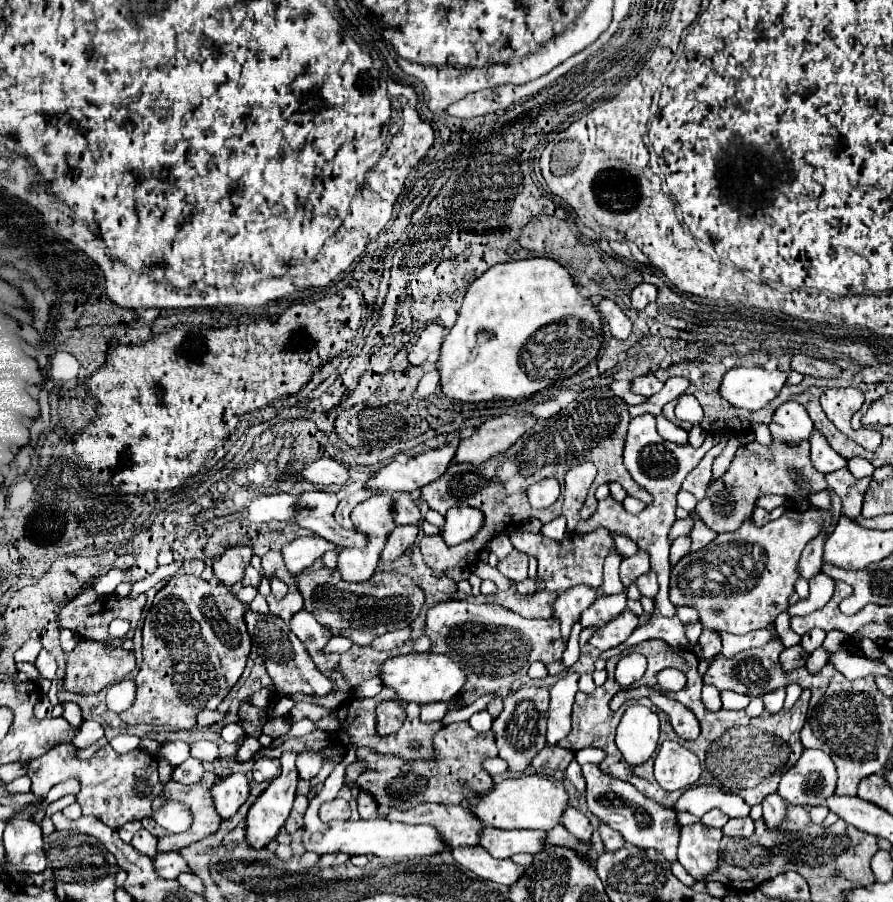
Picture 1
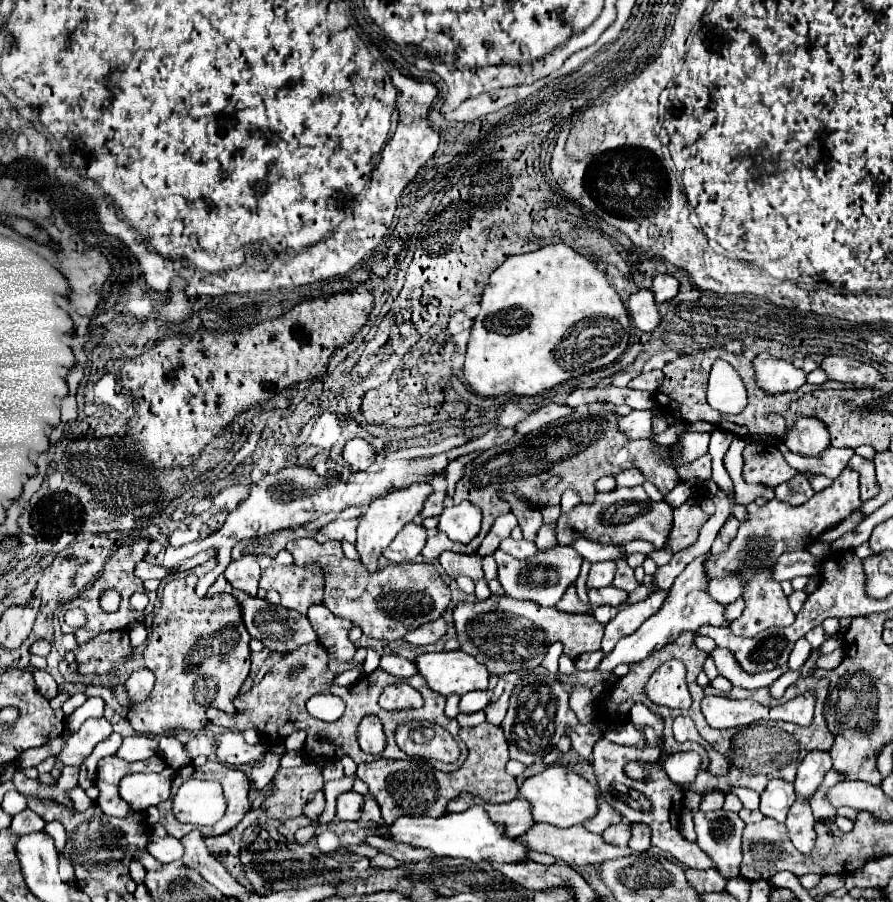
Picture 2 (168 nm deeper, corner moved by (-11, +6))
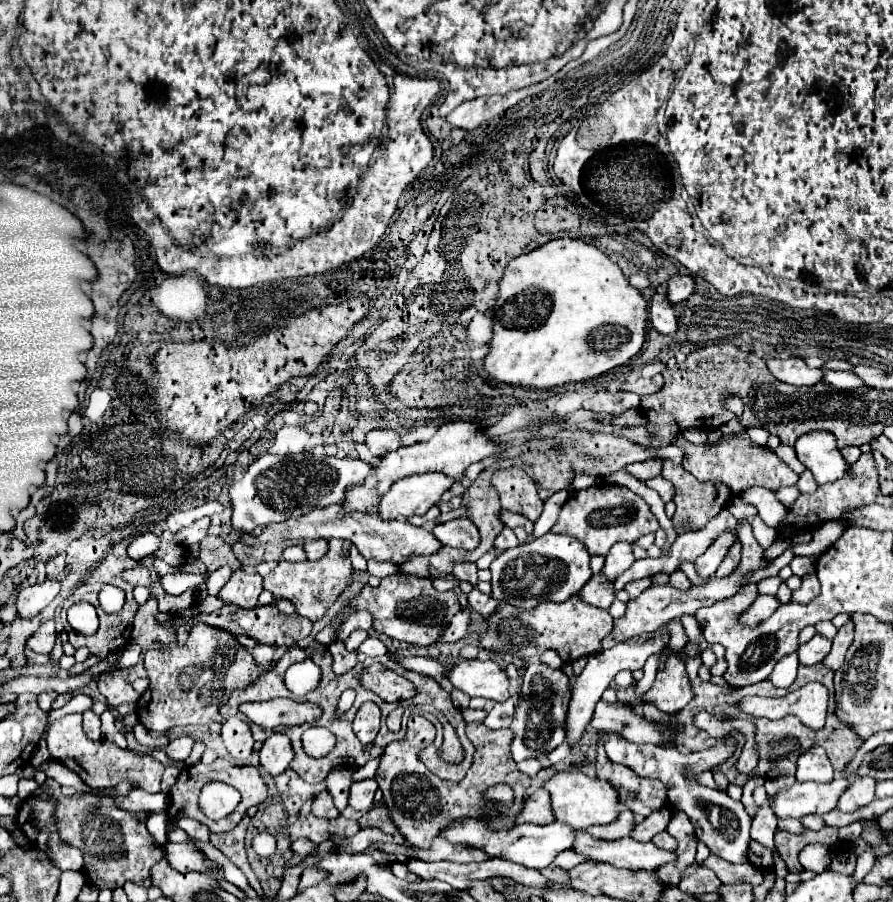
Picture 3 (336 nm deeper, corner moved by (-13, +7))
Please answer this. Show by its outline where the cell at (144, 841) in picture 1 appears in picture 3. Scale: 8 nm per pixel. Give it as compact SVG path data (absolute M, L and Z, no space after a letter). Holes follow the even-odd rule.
M165 843L163 845L163 857L169 861L169 865L177 871L207 871L209 869L203 865L203 857L199 851L195 851L189 845L183 843Z

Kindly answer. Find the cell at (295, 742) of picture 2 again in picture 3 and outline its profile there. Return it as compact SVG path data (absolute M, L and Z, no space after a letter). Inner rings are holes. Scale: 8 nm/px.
M279 733L271 735L259 751L259 763L271 777L277 777L279 773L283 773L289 767L291 759L293 759L291 741L289 737L281 737Z

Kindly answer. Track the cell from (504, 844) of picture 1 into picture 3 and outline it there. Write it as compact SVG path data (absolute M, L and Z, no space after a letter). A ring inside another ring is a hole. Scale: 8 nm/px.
M577 831L571 847L577 855L583 855L595 863L609 863L625 869L657 869L667 861L673 861L671 851L663 851L653 843L639 843L631 837L603 841L591 837L587 831Z

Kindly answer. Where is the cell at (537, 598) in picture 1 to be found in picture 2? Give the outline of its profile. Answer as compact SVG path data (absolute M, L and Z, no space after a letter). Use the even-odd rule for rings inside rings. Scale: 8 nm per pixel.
M569 586L569 590L565 592L565 596L561 598L561 602L555 608L563 610L563 612L577 612L577 614L591 614L593 612L591 604L585 604L579 600L575 586Z

